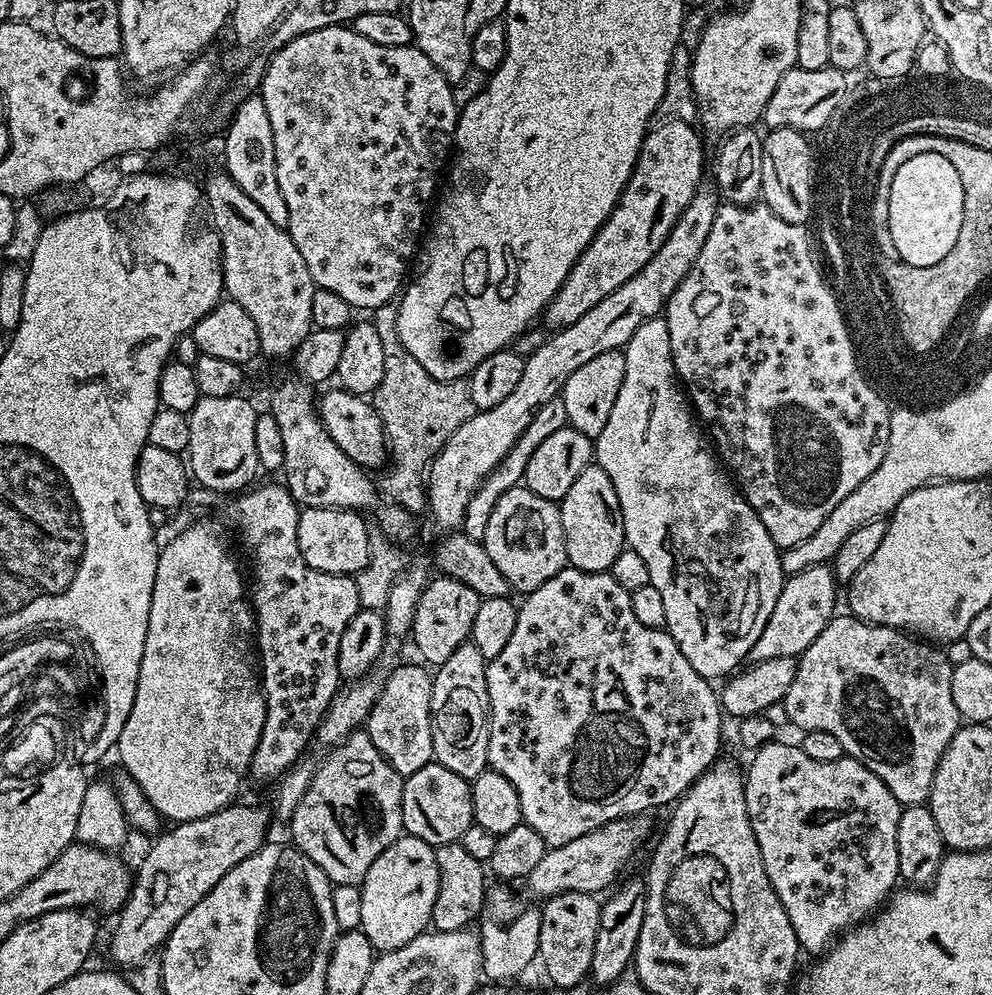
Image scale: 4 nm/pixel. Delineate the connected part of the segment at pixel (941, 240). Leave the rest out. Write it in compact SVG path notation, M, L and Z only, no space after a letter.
M922 153L902 162L887 181L886 201L890 204L891 237L910 266L934 266L954 250L962 227L962 181L941 154Z

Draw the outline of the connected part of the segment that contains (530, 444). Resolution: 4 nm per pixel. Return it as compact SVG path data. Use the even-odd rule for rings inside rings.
M559 395L550 398L545 405L533 414L530 424L526 426L526 430L522 431L521 436L514 442L514 446L510 447L509 453L481 481L479 487L471 493L469 502L465 506L465 516L460 525L460 530L468 538L483 541L486 534L486 526L490 523L490 514L494 514L494 506L498 502L498 498L502 498L502 494L506 494L506 490L521 487L526 474L526 466L530 462L530 457L534 455L534 450L538 450L538 446L542 446L542 442L546 442L546 438L550 438L550 434L554 434L556 431L566 427L569 427L569 422L566 418L566 406Z

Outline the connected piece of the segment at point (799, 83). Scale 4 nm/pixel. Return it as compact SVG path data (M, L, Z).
M831 66L822 70L802 70L791 68L782 74L782 82L774 86L774 94L770 94L770 102L766 102L766 110L762 117L765 129L792 128L796 132L813 134L823 129L830 116L837 109L842 98L850 87L849 77Z

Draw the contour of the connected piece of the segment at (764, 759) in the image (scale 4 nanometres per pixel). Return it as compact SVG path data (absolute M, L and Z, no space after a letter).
M773 742L755 749L752 761L746 764L744 793L746 794L746 810L750 814L750 826L754 830L754 838L758 838L758 850L762 850L762 866L766 866L766 878L770 878L770 886L774 886L774 894L778 894L778 902L782 902L782 910L786 910L786 918L790 918L790 926L794 926L794 934L798 938L801 949L805 953L823 953L832 947L834 941L843 936L849 928L864 923L873 914L884 907L900 880L898 866L898 818L902 805L896 801L894 794L886 790L882 778L878 778L864 764L857 760L845 758L834 762L814 762L795 743L780 744Z

